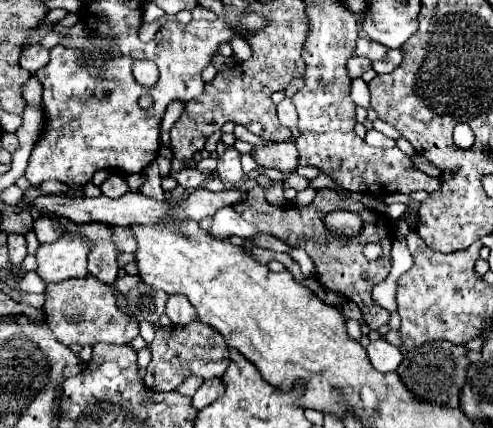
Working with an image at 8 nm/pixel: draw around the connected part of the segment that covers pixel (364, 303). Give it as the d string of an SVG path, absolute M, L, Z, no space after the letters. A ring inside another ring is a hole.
M256 185L252 191L248 191L248 201L246 203L240 203L234 207L240 217L252 225L256 225L258 233L270 233L274 235L276 239L292 245L292 247L300 247L304 249L314 265L316 265L316 279L326 287L326 289L332 289L332 291L338 291L342 293L348 301L354 301L368 327L370 329L380 329L382 325L388 325L388 319L390 319L390 313L386 309L382 309L380 305L372 303L370 299L370 291L376 283L384 281L390 273L390 247L392 247L392 229L390 229L390 219L384 215L384 213L378 213L378 211L370 211L366 209L362 203L354 203L350 197L342 197L336 189L330 189L330 187L324 187L324 189L318 189L318 195L314 197L314 201L306 207L300 207L300 205L284 205L284 207L276 207L276 205L270 205L264 197L264 191L260 185ZM336 209L346 209L346 211L352 211L352 213L358 213L362 217L362 231L358 237L352 237L352 239L336 239L332 235L328 235L326 227L322 225L324 219L322 215L326 217L328 213L336 211ZM368 243L380 243L382 249L384 249L384 255L376 261L370 261L364 257L364 247Z

